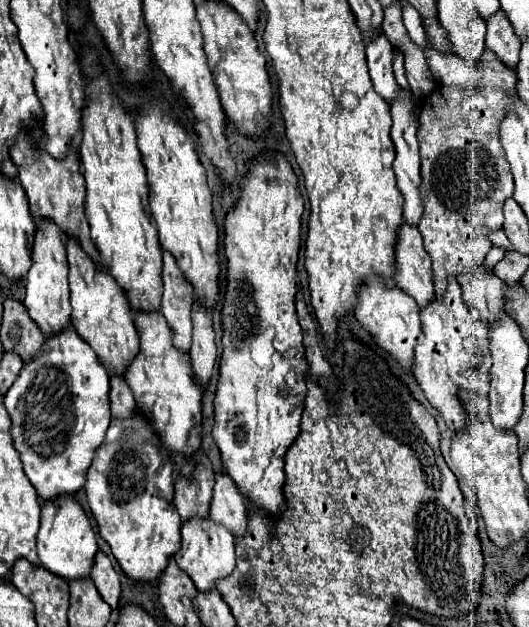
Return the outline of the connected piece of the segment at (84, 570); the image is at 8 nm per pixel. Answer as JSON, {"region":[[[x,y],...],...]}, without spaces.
{"region":[[[62,495],[60,499],[52,499],[52,503],[42,503],[42,519],[40,519],[40,531],[38,531],[38,557],[40,563],[52,571],[54,575],[70,581],[70,579],[82,579],[90,575],[90,567],[94,565],[94,555],[98,551],[96,545],[96,533],[90,525],[90,519],[82,505],[74,499],[74,495]]]}

